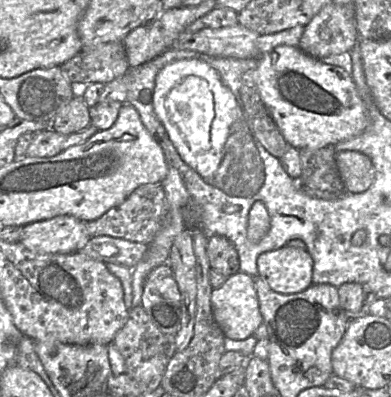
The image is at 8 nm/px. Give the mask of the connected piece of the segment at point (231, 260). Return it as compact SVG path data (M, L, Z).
M219 235L208 237L206 251L211 269L227 278L239 272L240 262L237 250L227 238Z

